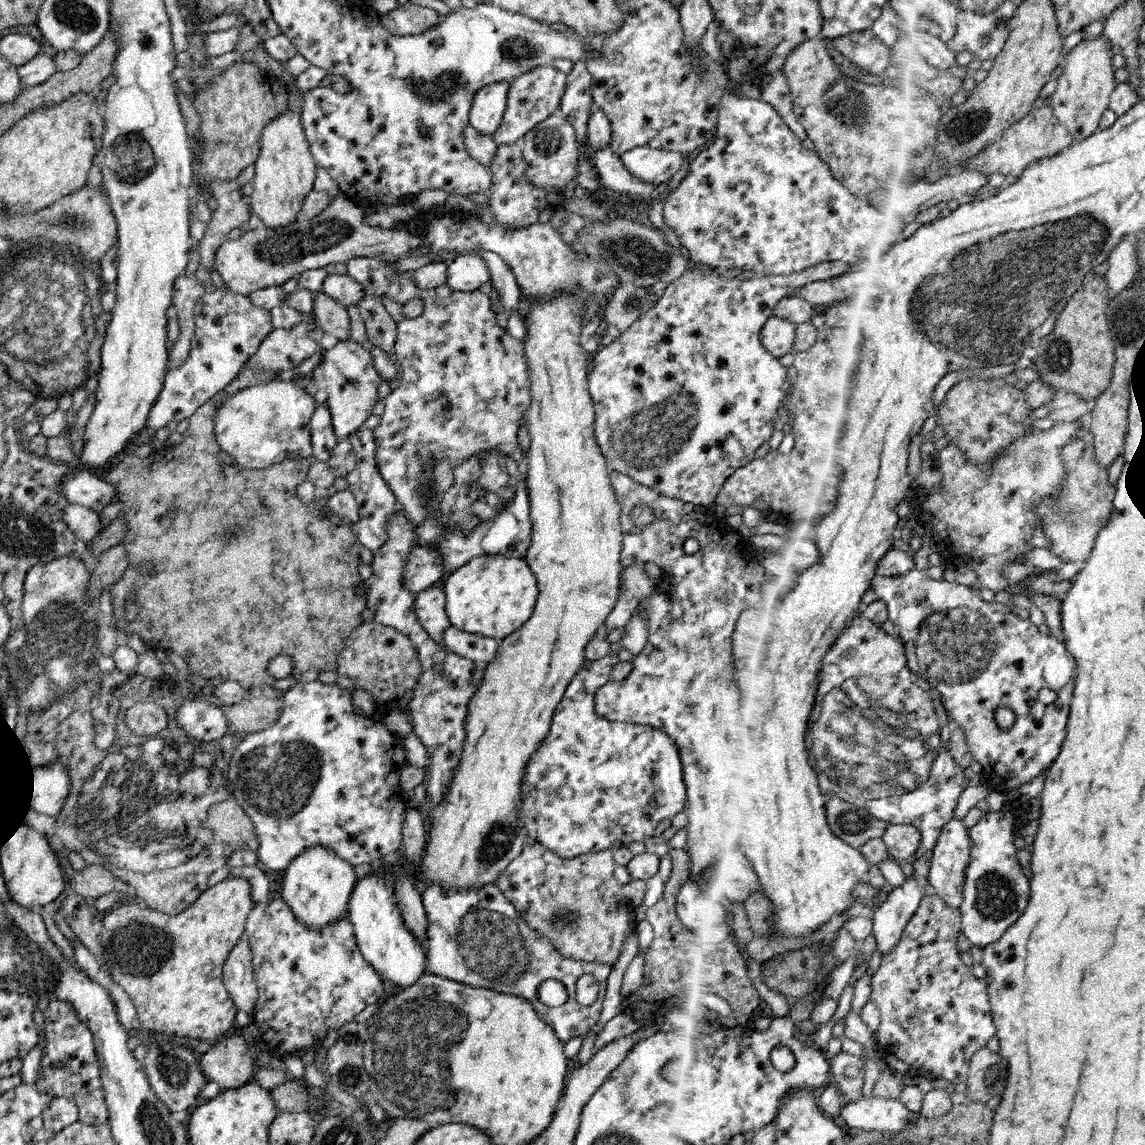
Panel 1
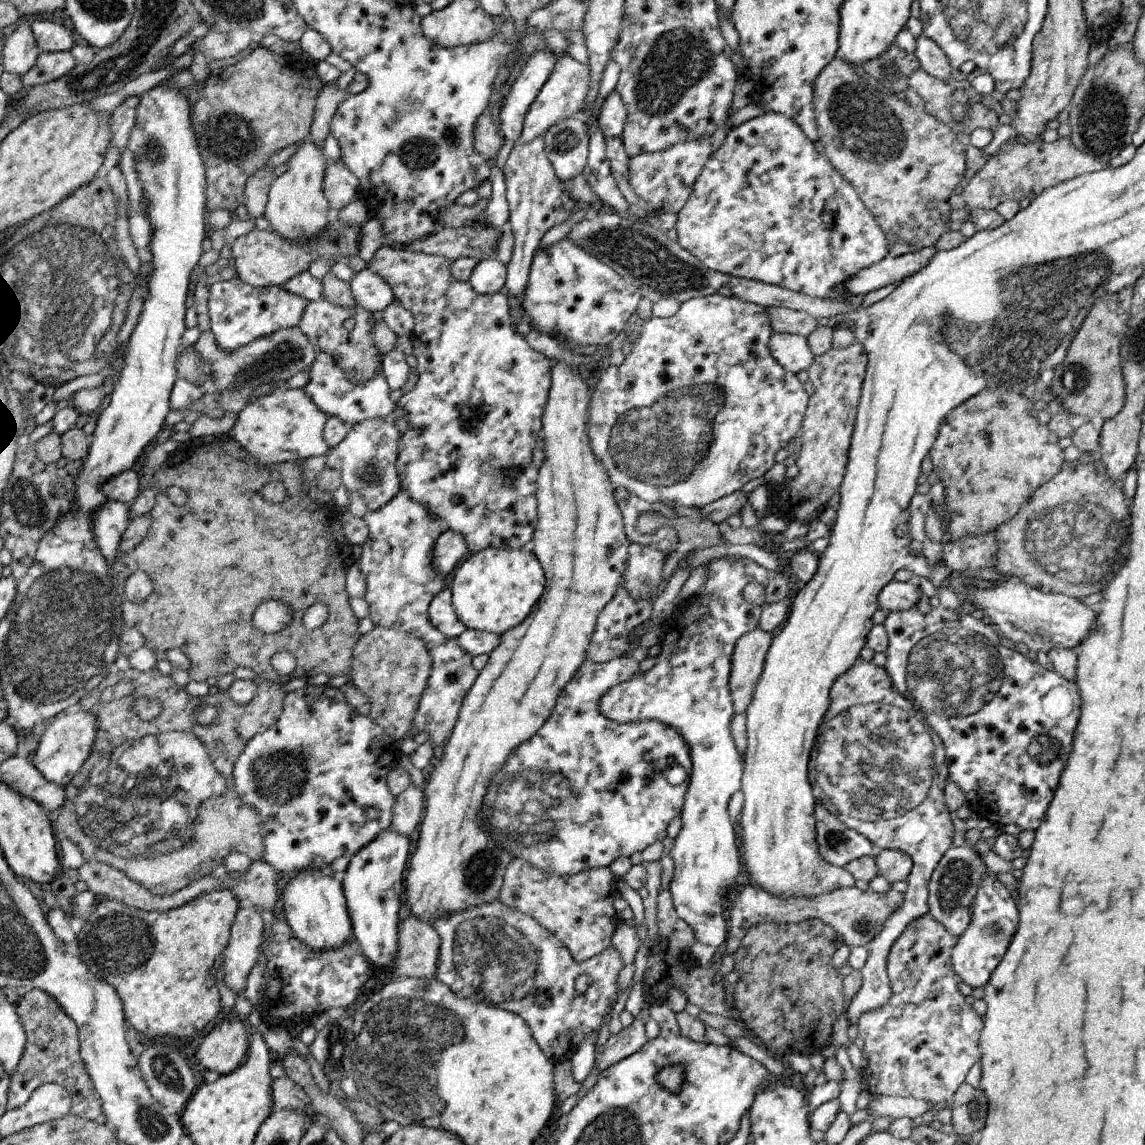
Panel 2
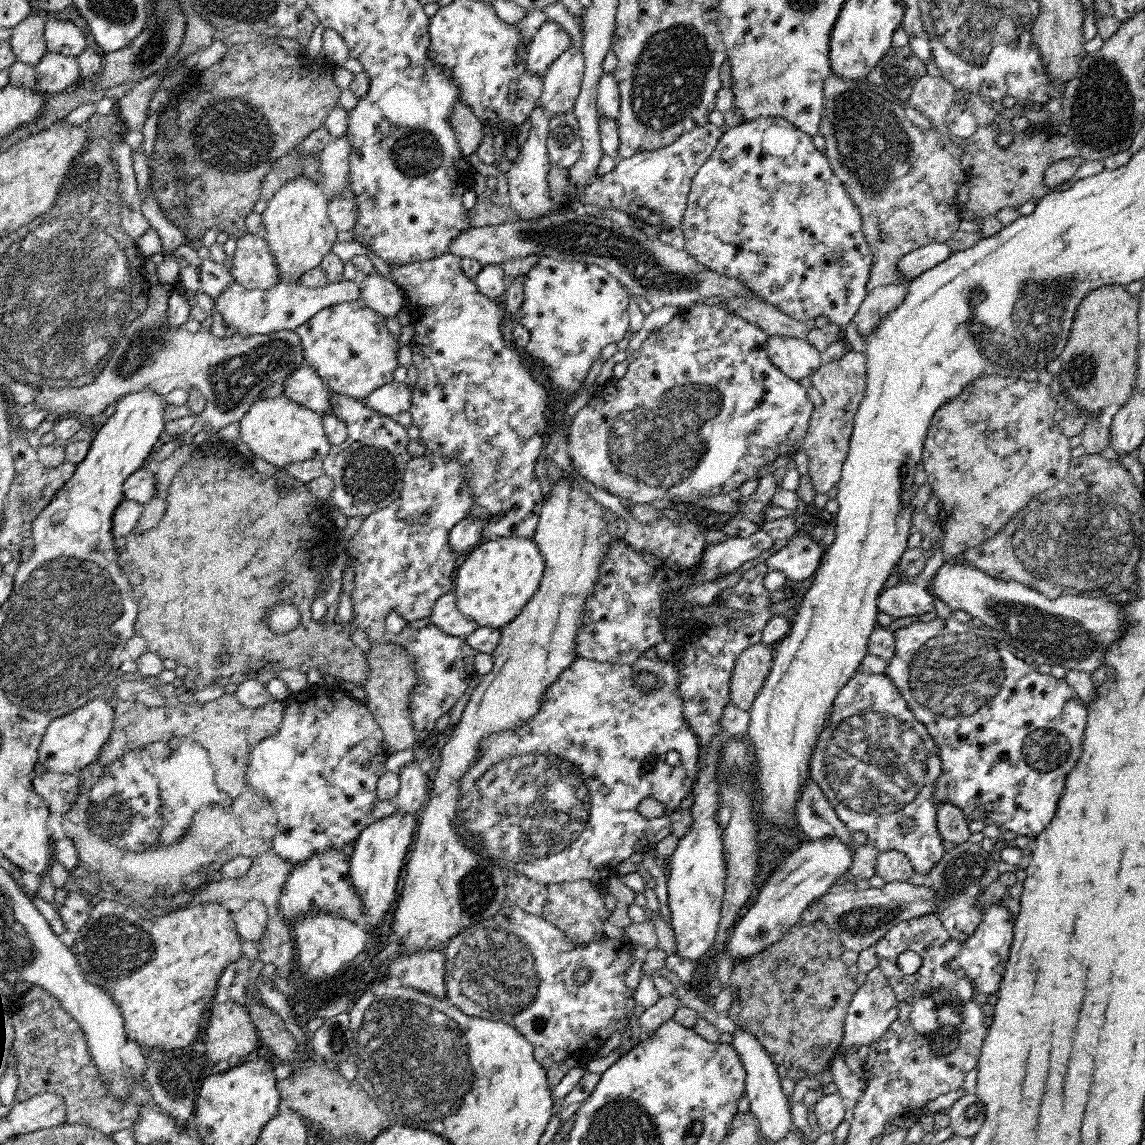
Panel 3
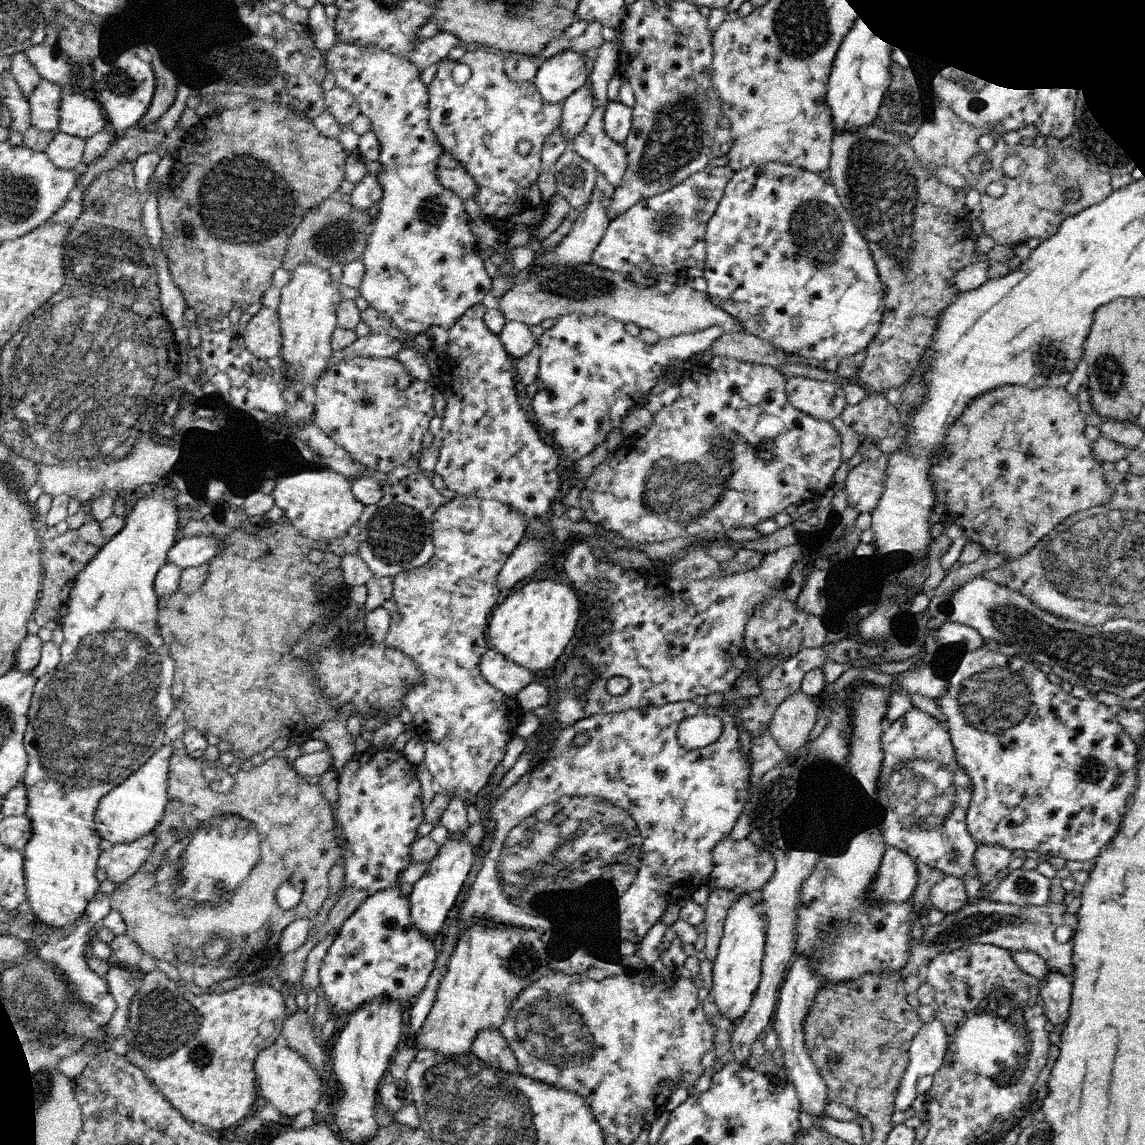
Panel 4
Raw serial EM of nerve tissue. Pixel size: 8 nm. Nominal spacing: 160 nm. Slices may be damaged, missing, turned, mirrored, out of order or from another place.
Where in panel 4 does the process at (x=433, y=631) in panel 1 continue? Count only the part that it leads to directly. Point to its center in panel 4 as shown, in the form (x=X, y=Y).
(x=501, y=673)

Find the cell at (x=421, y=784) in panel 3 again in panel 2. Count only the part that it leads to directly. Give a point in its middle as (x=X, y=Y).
(x=409, y=810)

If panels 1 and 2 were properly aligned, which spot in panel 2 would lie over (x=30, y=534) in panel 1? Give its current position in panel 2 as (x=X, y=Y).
(x=36, y=520)

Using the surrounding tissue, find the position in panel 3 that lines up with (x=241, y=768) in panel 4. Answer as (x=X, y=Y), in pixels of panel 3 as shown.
(x=198, y=701)

